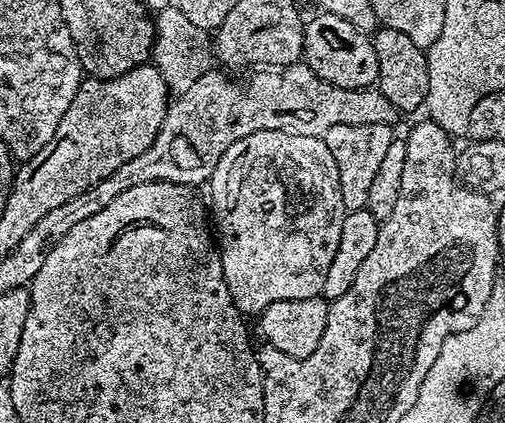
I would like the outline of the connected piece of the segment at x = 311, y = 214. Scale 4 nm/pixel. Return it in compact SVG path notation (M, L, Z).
M254 131L254 135L246 135L246 139L238 139L234 142L226 151L226 155L218 159L218 167L214 167L214 175L210 182L211 189L210 217L218 234L222 275L226 279L230 299L241 315L249 315L248 313L259 315L266 311L266 307L270 307L270 303L310 299L323 294L326 271L330 271L330 259L334 259L334 251L338 251L338 239L342 235L342 219L346 212L338 183L338 163L334 163L334 155L330 155L330 147L326 147L323 137L298 135L290 131Z

